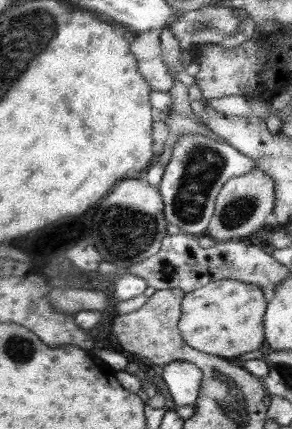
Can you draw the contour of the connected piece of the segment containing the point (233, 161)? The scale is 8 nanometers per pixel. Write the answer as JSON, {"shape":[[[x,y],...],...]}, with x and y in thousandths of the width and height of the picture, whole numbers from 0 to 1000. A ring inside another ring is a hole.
{"shape":[[[685,310],[620,315],[538,434],[562,471],[568,515],[610,527],[620,543],[671,552],[702,545],[757,436],[788,415],[846,406],[873,392],[866,373],[777,331],[736,329]]]}

